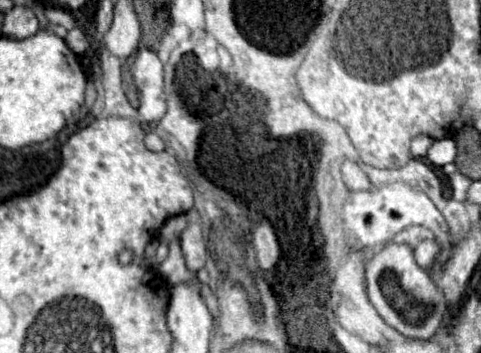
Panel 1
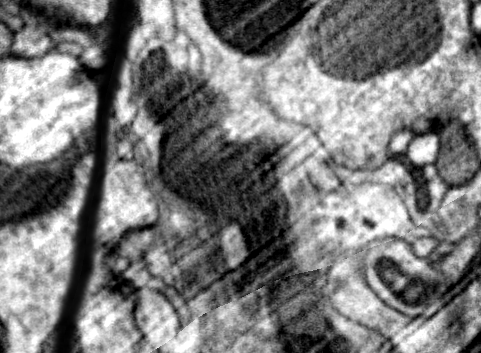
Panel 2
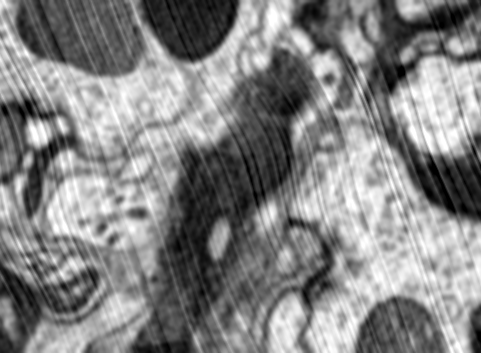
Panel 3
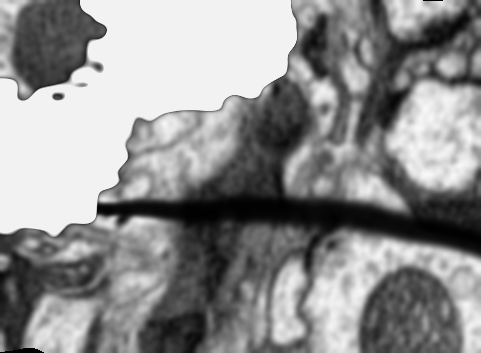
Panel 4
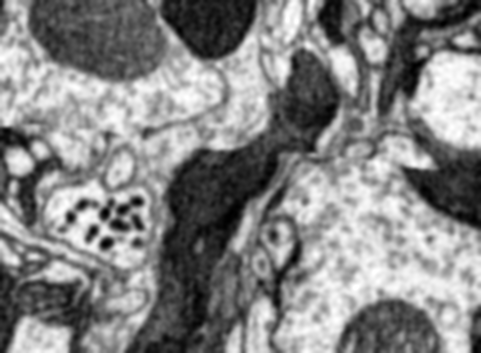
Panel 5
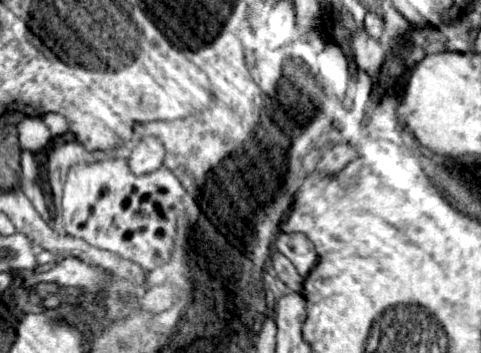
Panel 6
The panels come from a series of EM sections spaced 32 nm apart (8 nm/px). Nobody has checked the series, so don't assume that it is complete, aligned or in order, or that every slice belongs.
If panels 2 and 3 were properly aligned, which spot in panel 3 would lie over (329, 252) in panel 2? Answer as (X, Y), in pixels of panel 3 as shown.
(123, 247)

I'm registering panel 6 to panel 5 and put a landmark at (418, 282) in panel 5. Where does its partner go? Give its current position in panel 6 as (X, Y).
(433, 282)

